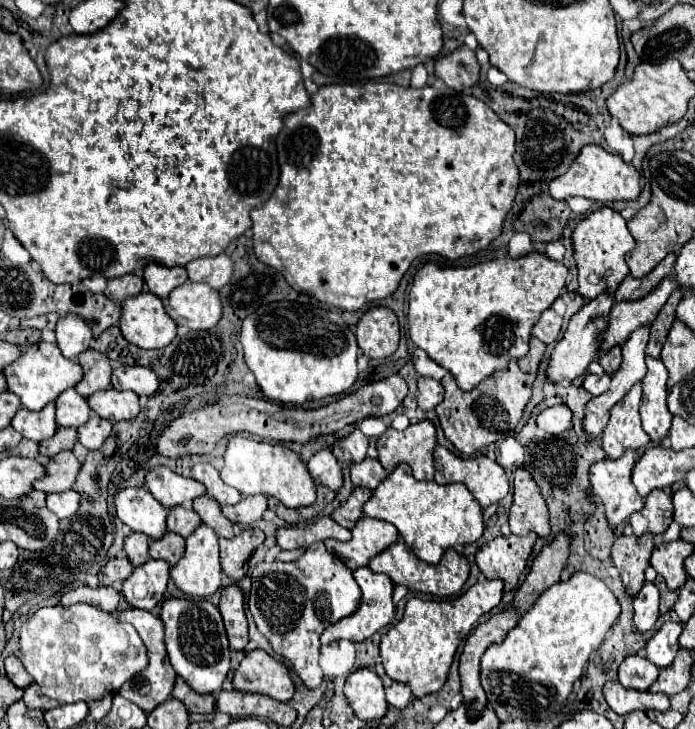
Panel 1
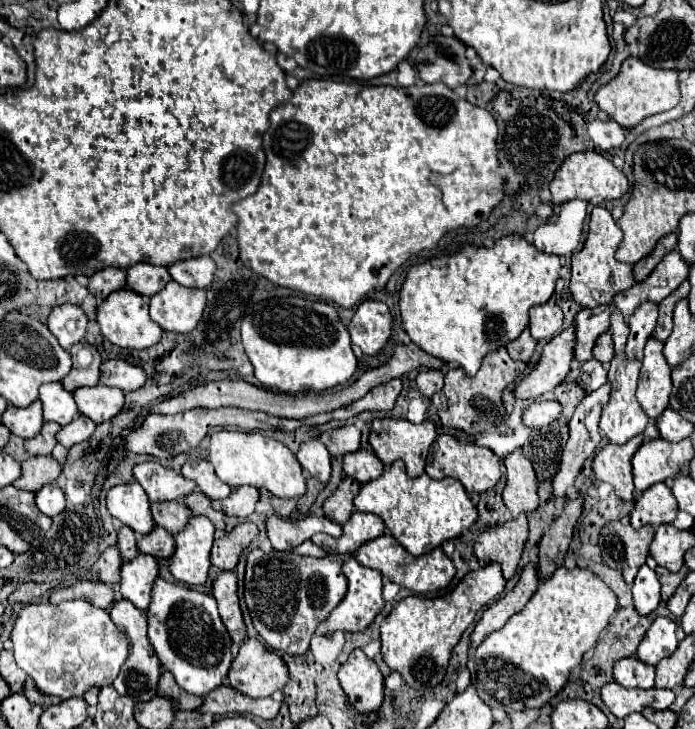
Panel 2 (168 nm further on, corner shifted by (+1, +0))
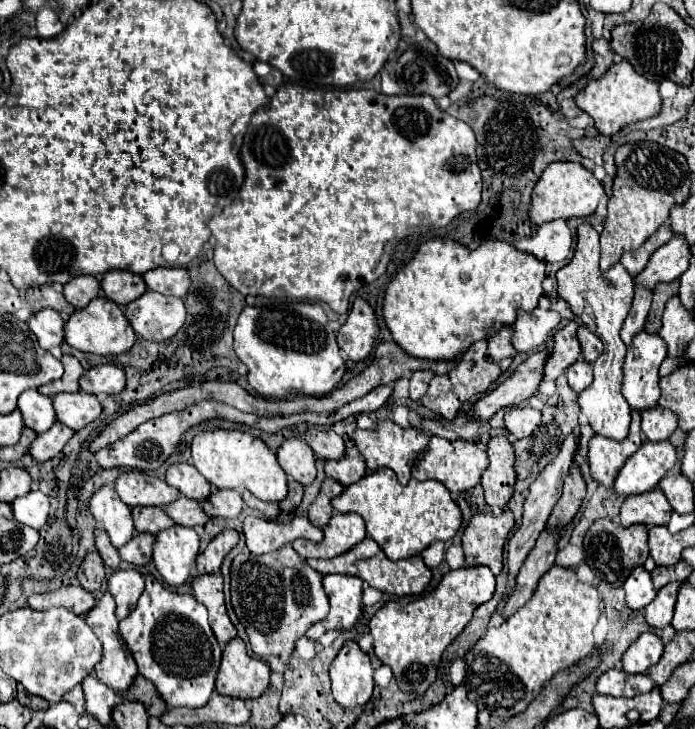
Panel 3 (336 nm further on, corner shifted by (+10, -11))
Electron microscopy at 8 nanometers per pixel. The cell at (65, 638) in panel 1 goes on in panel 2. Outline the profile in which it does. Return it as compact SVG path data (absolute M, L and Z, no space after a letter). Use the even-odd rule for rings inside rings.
M40 600L40 602L32 602L32 604L24 606L14 622L10 640L14 644L14 658L16 658L18 666L28 676L34 678L38 690L42 694L60 696L62 700L68 700L74 696L84 696L84 692L92 686L102 688L102 686L112 684L120 672L120 666L124 664L124 660L128 656L126 634L114 626L114 622L110 620L106 610L94 608L86 600L68 600L68 602L56 604L56 606L50 604L48 600Z

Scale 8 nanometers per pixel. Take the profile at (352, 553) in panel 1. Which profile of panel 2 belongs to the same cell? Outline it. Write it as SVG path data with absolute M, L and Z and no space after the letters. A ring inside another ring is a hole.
M352 512L350 520L342 524L342 536L330 538L326 534L314 534L310 540L326 550L328 554L340 554L350 556L358 546L362 546L368 540L378 538L384 532L384 522L376 514L368 512Z

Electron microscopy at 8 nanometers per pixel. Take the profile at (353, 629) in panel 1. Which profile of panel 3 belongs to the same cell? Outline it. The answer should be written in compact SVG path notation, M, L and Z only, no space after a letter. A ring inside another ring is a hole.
M325 575L323 577L323 587L331 603L329 615L321 621L315 623L305 637L317 641L323 633L327 631L349 631L357 625L361 619L363 611L363 581L353 575Z

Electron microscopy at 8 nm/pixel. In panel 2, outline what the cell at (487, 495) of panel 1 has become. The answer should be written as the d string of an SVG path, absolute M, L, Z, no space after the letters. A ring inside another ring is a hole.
M440 434L430 448L430 454L428 454L428 460L426 460L426 474L430 478L438 478L438 480L444 478L444 476L452 476L452 478L460 480L462 486L468 492L480 494L480 492L494 488L496 482L500 480L502 460L490 448L478 446L474 442L462 442L456 436L450 436L450 434Z

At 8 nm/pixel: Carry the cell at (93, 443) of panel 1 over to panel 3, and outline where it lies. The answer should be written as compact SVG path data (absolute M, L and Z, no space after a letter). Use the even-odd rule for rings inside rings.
M55 423L47 433L41 433L33 441L33 447L29 449L31 457L35 461L39 461L39 463L53 459L65 447L65 443L73 437L73 433L75 431L69 429L69 427L65 427L63 423Z

